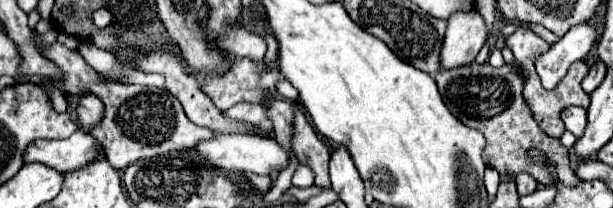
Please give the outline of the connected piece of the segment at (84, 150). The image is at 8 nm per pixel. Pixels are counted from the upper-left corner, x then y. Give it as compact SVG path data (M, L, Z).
M75 130L71 138L65 140L39 140L27 148L25 162L43 162L47 166L55 166L55 170L73 172L87 164L91 164L103 148L99 142L85 134L83 130Z

